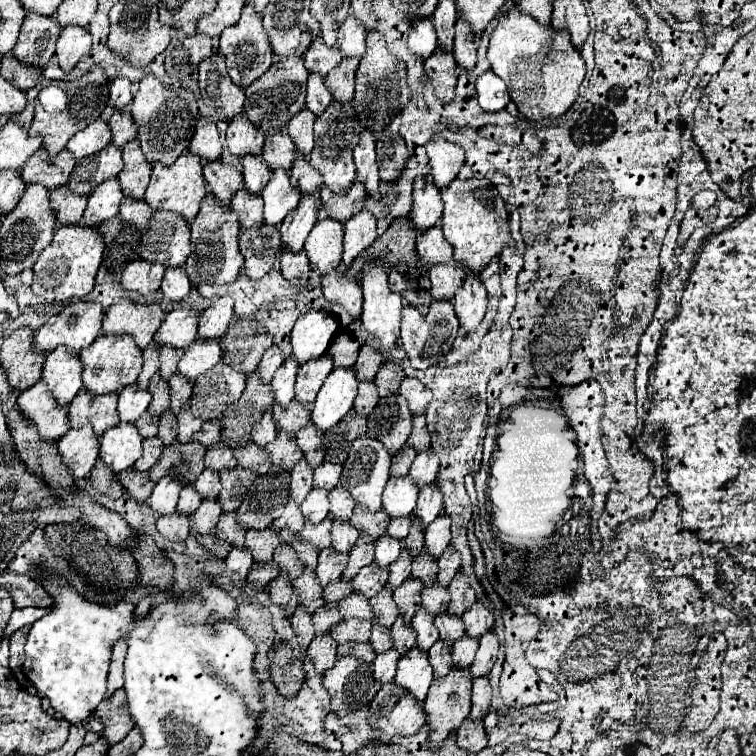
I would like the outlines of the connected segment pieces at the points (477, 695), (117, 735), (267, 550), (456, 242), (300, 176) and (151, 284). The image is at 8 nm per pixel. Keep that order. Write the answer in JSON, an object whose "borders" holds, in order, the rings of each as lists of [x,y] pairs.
{"borders":[[[[477,677],[473,681],[473,707],[471,707],[471,719],[481,719],[487,715],[491,703],[491,685],[489,677]]],[[[125,689],[115,691],[111,699],[103,699],[97,707],[97,715],[101,717],[101,721],[105,725],[105,731],[101,737],[107,739],[109,745],[115,745],[121,739],[125,739],[127,733],[135,727],[133,719],[129,717]]],[[[269,527],[269,529],[259,529],[259,531],[247,531],[245,539],[247,549],[253,553],[255,561],[271,561],[271,555],[275,547],[279,545],[279,535]]],[[[453,179],[441,195],[445,201],[443,231],[447,241],[455,247],[453,259],[467,271],[479,273],[493,257],[501,255],[505,245],[513,241],[509,235],[509,213],[505,209],[505,201],[495,185],[483,185],[479,179]]],[[[303,153],[295,155],[293,167],[291,167],[291,179],[295,181],[295,185],[299,185],[301,193],[313,193],[317,189],[321,189],[321,173],[317,173],[317,169],[313,169],[309,165],[309,161],[305,159]]],[[[139,257],[127,263],[127,267],[123,269],[123,287],[135,289],[141,297],[151,297],[161,287],[163,271],[165,271],[165,265],[149,263]]]]}

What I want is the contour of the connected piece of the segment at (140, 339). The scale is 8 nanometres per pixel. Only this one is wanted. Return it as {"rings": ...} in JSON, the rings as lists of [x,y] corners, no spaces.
{"rings":[[[119,299],[107,309],[103,333],[131,333],[141,349],[153,339],[161,327],[165,311],[159,303],[141,303],[133,299]]]}

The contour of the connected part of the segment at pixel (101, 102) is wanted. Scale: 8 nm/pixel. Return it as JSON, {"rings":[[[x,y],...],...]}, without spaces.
{"rings":[[[99,65],[89,69],[89,73],[81,75],[75,81],[45,81],[45,83],[55,83],[61,89],[65,89],[67,97],[69,97],[69,105],[65,111],[51,115],[47,111],[43,111],[41,105],[35,105],[35,119],[31,125],[33,133],[39,133],[43,137],[43,147],[49,151],[51,157],[55,157],[59,151],[65,149],[67,141],[81,129],[85,129],[89,123],[93,123],[95,119],[99,119],[99,115],[103,113],[103,109],[107,107],[109,101],[109,81],[105,81],[105,69],[101,69]]]}

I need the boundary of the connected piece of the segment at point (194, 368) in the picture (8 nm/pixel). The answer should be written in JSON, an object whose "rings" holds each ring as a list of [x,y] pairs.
{"rings":[[[197,337],[193,345],[189,345],[189,349],[185,351],[183,359],[179,361],[179,373],[195,381],[197,375],[209,371],[221,357],[223,351],[217,341],[201,341],[201,337]]]}

